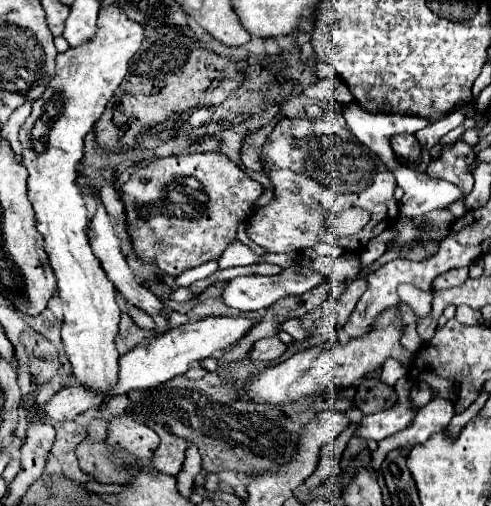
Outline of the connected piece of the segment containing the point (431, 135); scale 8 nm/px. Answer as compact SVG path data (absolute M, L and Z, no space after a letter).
M462 108L462 110L458 110L458 112L448 114L446 118L438 120L438 122L428 124L424 130L416 132L418 142L420 142L424 148L432 148L432 146L436 146L444 134L448 134L448 132L450 132L450 130L454 130L456 126L464 124L466 112L468 112L468 108Z

